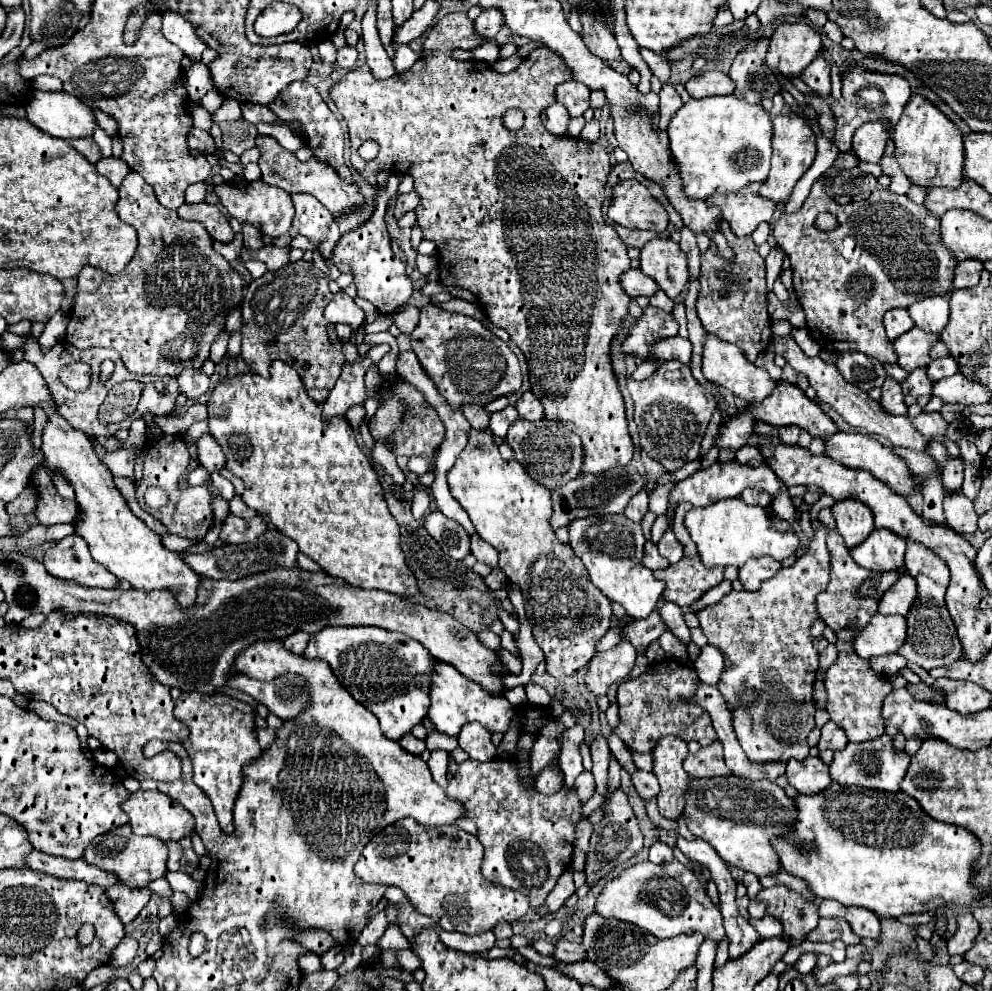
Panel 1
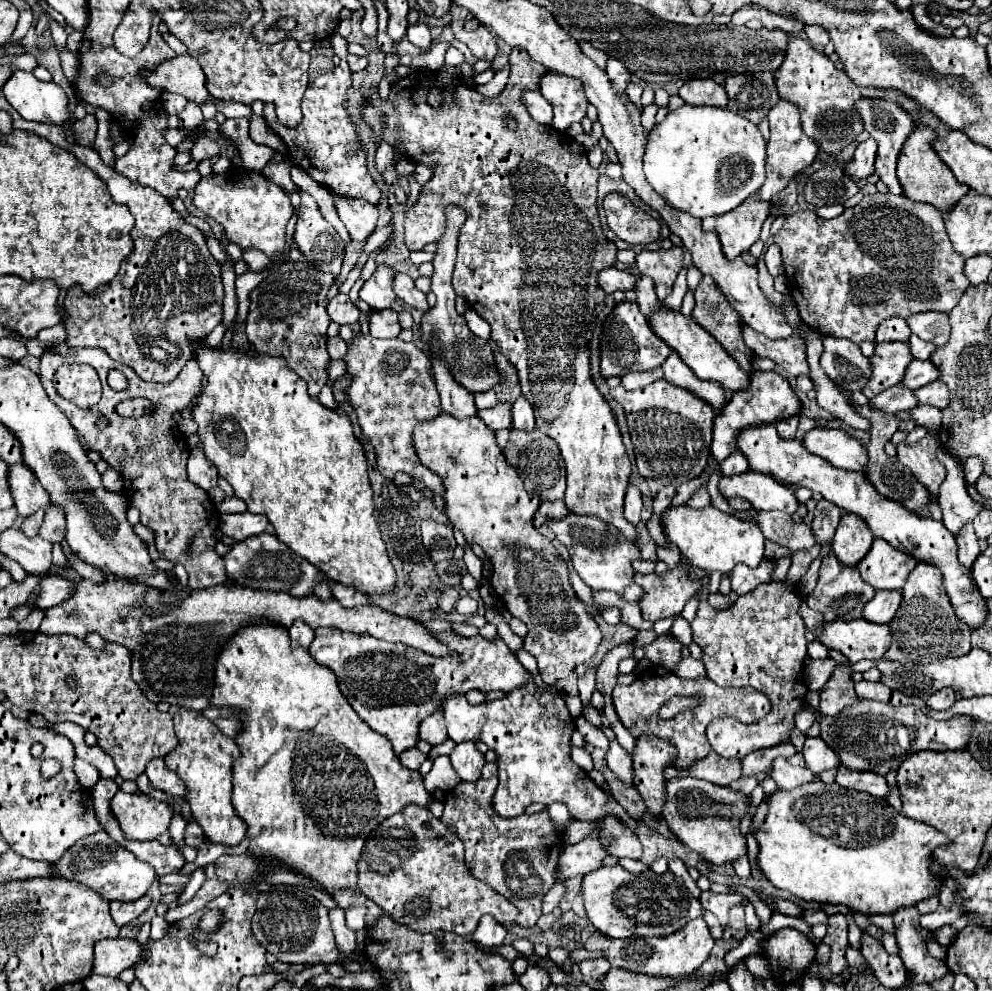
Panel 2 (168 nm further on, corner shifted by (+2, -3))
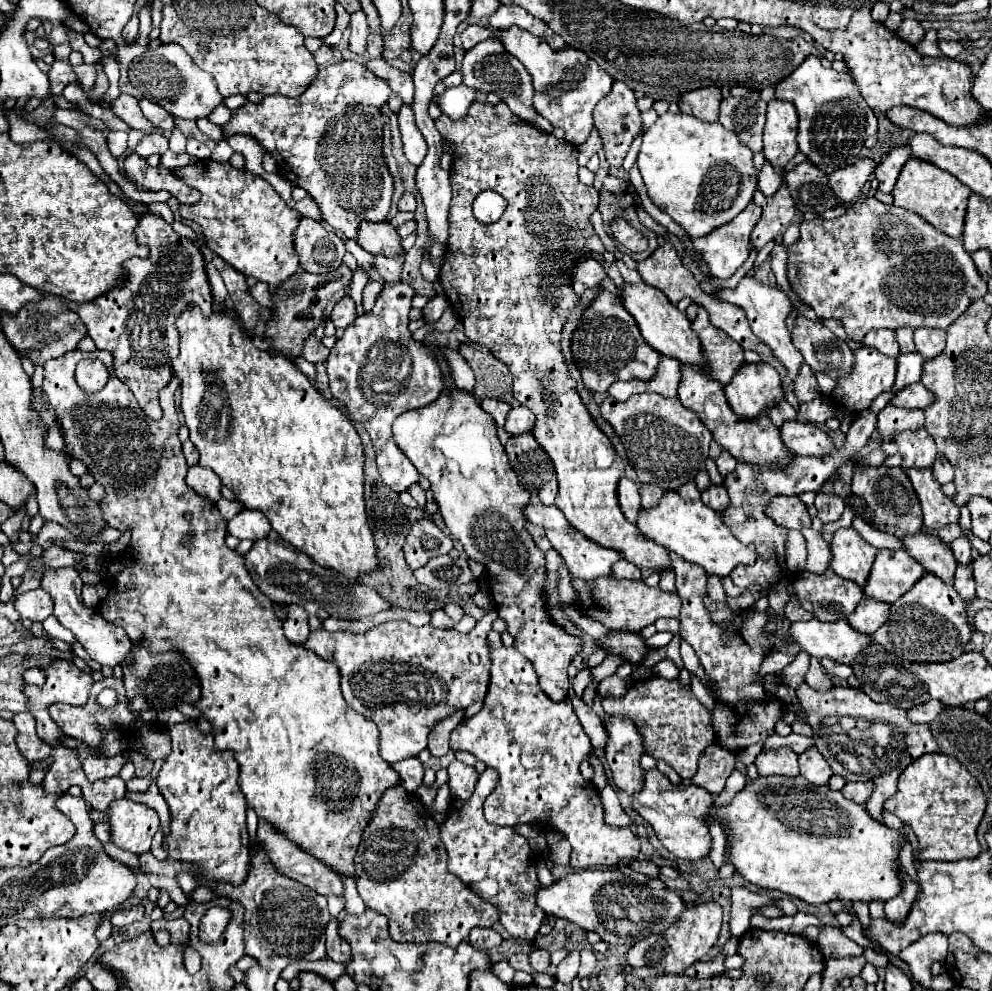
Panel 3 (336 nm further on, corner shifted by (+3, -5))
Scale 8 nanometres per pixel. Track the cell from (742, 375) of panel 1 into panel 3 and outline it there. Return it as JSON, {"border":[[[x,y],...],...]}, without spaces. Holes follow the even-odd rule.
{"border":[[[623,283],[623,301],[625,309],[635,317],[639,331],[643,339],[661,355],[673,357],[685,365],[701,363],[701,341],[697,339],[697,333],[691,329],[691,321],[685,313],[681,313],[669,299],[655,287],[647,283]]]}

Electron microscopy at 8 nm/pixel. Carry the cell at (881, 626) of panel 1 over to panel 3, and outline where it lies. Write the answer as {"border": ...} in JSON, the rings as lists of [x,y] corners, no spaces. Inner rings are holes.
{"border":[[[819,619],[799,621],[791,625],[791,637],[813,657],[829,657],[833,661],[853,665],[873,641],[869,635],[849,627],[845,619],[835,623],[823,623]]]}

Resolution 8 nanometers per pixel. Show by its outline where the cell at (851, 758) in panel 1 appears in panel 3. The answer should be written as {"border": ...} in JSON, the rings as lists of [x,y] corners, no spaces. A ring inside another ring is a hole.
{"border":[[[845,783],[845,787],[841,789],[841,793],[855,803],[865,803],[865,799],[869,799],[869,791],[873,791],[869,783]]]}

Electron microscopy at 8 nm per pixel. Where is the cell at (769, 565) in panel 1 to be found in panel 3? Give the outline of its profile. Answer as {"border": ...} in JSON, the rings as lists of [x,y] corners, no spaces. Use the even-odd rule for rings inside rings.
{"border":[[[865,409],[857,415],[857,419],[853,421],[851,429],[847,431],[847,443],[843,449],[837,449],[833,455],[827,457],[799,457],[795,455],[793,463],[785,469],[785,467],[777,467],[773,465],[769,467],[757,467],[757,465],[747,465],[747,463],[739,463],[735,467],[735,471],[725,477],[725,487],[729,491],[731,497],[731,505],[729,509],[725,509],[723,513],[723,521],[727,523],[727,527],[731,529],[731,533],[741,541],[741,543],[753,543],[757,547],[757,561],[755,565],[741,565],[735,567],[731,571],[731,579],[737,587],[761,587],[761,589],[771,589],[777,583],[787,583],[793,579],[793,575],[787,569],[785,563],[785,539],[787,533],[783,533],[783,529],[779,525],[773,525],[773,521],[765,515],[765,505],[769,503],[769,499],[773,495],[799,495],[803,491],[819,491],[819,487],[825,483],[827,477],[833,475],[833,471],[847,459],[857,455],[857,451],[867,443],[867,439],[871,437],[871,433],[877,427],[877,413],[871,409]]]}

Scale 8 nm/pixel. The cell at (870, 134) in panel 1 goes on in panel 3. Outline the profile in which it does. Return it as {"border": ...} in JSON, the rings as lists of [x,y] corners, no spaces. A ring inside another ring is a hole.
{"border":[[[863,157],[843,169],[833,171],[829,175],[829,185],[841,201],[849,203],[861,193],[863,185],[871,179],[873,171],[875,171],[875,161],[869,157]]]}

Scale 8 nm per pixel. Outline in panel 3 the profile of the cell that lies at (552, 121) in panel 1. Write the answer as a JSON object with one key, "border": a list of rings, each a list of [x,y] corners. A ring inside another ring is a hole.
{"border":[[[485,39],[485,41],[477,43],[473,49],[465,51],[461,73],[463,73],[465,85],[475,87],[479,93],[495,91],[517,117],[521,117],[525,121],[533,121],[537,117],[537,111],[533,111],[531,75],[525,71],[523,63],[517,61],[517,57],[513,57],[513,55],[509,55],[509,51],[505,51],[505,47],[499,39]]]}

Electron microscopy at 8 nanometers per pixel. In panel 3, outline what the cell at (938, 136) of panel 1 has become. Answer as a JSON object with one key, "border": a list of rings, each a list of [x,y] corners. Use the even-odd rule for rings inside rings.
{"border":[[[909,157],[895,183],[895,189],[893,189],[895,201],[893,203],[919,213],[925,221],[929,221],[941,233],[951,235],[951,237],[961,237],[969,193],[971,191],[965,185],[961,185],[959,179],[949,175],[947,171],[941,171],[939,167],[933,167],[931,163],[921,163],[921,159]]]}

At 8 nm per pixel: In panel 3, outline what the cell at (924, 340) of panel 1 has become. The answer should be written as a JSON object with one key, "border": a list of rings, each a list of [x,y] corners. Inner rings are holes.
{"border":[[[873,347],[855,349],[855,369],[849,379],[839,379],[831,401],[849,407],[853,413],[861,413],[871,401],[893,387],[897,373],[897,357],[881,355]]]}

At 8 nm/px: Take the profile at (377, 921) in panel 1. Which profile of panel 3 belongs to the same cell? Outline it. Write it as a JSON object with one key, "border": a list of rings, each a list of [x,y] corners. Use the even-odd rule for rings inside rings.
{"border":[[[343,877],[343,883],[345,883],[345,911],[347,915],[361,915],[367,907],[363,903],[363,899],[359,897],[357,889],[355,889],[355,879],[351,877]]]}

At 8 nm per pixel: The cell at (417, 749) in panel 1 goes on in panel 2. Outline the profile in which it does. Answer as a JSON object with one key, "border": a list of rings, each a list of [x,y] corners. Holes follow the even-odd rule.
{"border":[[[408,749],[400,755],[400,763],[406,767],[406,769],[412,769],[412,771],[418,771],[420,765],[428,759],[428,755],[420,753],[418,749]]]}

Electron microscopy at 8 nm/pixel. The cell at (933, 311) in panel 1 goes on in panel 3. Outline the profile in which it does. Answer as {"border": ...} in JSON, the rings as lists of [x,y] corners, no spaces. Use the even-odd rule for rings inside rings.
{"border":[[[917,327],[915,329],[915,347],[925,359],[937,357],[945,349],[945,331],[937,327]]]}

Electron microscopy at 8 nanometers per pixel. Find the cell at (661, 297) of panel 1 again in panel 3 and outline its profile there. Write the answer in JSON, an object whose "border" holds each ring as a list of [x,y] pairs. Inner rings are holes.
{"border":[[[617,261],[615,265],[619,267],[619,273],[621,273],[621,277],[623,277],[625,281],[629,281],[629,283],[641,283],[641,275],[639,275],[635,269],[625,267],[625,263],[623,263],[623,261]]]}

